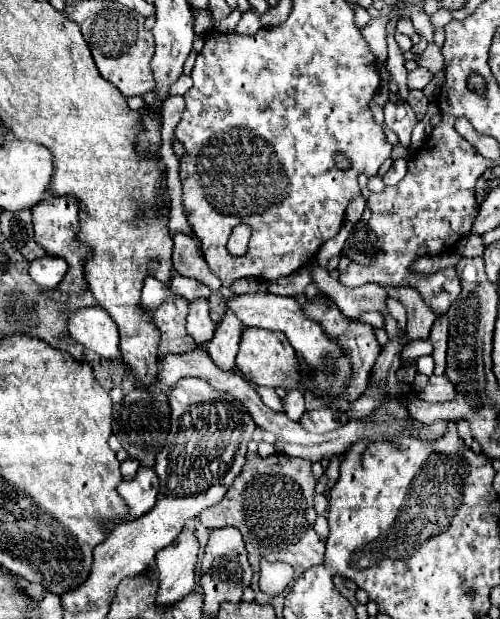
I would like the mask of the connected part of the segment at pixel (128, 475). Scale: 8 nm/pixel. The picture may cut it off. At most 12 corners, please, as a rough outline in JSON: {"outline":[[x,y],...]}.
{"outline":[[126,459],[120,465],[126,481],[134,479],[140,463],[136,459]]}

